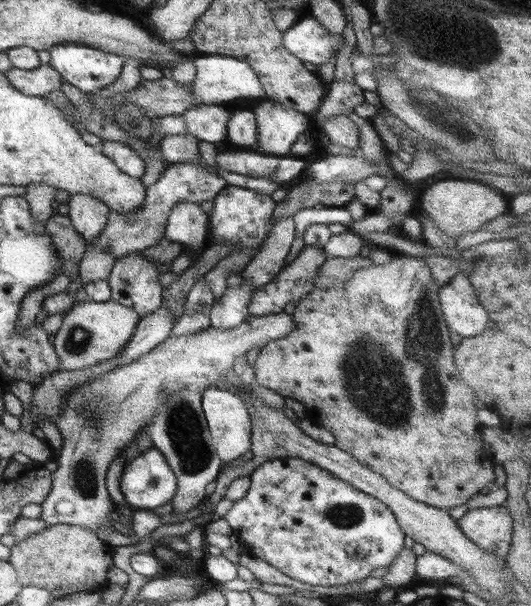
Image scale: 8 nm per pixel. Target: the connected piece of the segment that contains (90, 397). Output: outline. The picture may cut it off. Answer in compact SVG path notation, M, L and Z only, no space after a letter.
M282 311L274 315L262 317L248 317L242 325L234 329L214 329L208 327L204 331L184 335L184 337L168 337L150 353L142 355L140 359L122 365L110 373L96 375L90 383L76 387L67 397L67 403L60 409L60 417L54 423L62 434L62 449L57 451L54 459L58 463L57 469L52 473L51 490L48 497L40 504L42 506L42 522L49 526L66 524L86 527L95 531L102 525L110 525L110 513L115 510L114 502L107 490L106 470L110 462L116 458L118 452L134 440L142 428L147 428L154 418L154 414L162 409L165 397L173 391L186 386L198 386L201 393L208 387L215 387L215 381L222 381L224 376L234 367L236 359L246 355L254 347L264 347L267 342L280 339L294 331L294 318L292 314Z

